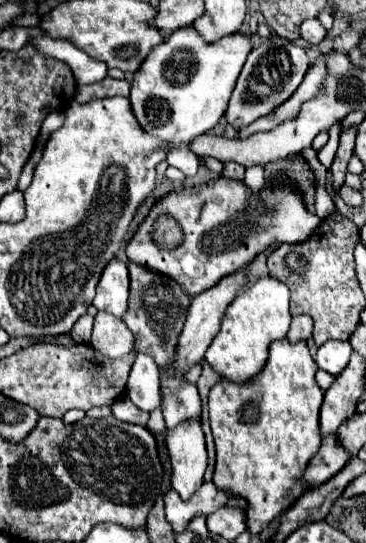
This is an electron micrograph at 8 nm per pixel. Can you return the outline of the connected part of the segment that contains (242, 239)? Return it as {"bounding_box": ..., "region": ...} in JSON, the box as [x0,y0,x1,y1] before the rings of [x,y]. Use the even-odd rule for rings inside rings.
{"bounding_box":[127,176,321,296],"region":[[[219,176],[211,182],[201,184],[201,186],[183,188],[181,192],[171,192],[161,202],[157,202],[155,208],[145,218],[145,222],[139,226],[133,240],[127,244],[127,256],[129,256],[129,260],[133,260],[137,264],[149,266],[155,272],[171,276],[173,280],[177,280],[185,288],[185,292],[189,296],[197,296],[197,294],[205,292],[207,288],[211,288],[213,284],[217,284],[223,276],[229,276],[229,274],[249,266],[271,244],[277,244],[277,242],[299,244],[299,242],[309,240],[309,234],[315,232],[317,224],[321,224],[321,218],[307,210],[305,200],[303,200],[303,192],[299,190],[299,186],[291,178],[275,178],[273,176],[271,180],[265,182],[265,186],[259,192],[253,192],[251,188],[247,188],[239,180]],[[163,214],[171,216],[183,230],[183,242],[177,248],[161,248],[153,240],[155,222]]]}

